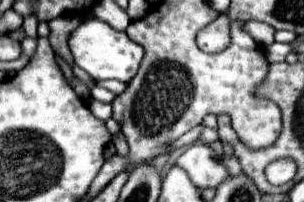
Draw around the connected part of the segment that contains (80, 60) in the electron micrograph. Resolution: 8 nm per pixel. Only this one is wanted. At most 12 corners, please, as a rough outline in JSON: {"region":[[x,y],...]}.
{"region":[[99,18],[69,34],[75,64],[97,82],[129,82],[143,48]]}

